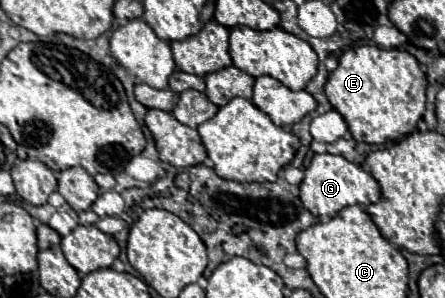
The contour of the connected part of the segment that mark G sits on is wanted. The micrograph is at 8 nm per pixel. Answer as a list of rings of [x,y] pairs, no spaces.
[[[320,153],[314,155],[310,165],[304,169],[304,179],[300,183],[300,201],[316,217],[334,217],[348,205],[368,207],[380,199],[380,187],[376,179],[362,167],[346,161],[342,155]]]

